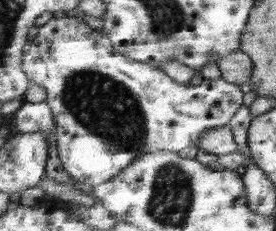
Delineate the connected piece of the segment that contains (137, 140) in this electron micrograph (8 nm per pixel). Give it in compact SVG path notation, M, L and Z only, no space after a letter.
M68 16L55 18L43 27L38 28L38 33L32 40L29 50L24 54L24 71L28 74L29 80L33 84L35 83L46 89L46 101L49 104L49 108L52 109L55 118L56 140L60 159L70 176L82 182L85 188L93 188L107 182L113 176L116 177L117 174L121 174L131 161L134 161L143 153L160 150L178 153L180 150L188 149L193 145L199 145L200 139L208 130L229 125L235 114L243 107L243 90L239 88L238 84L226 81L222 76L216 79L205 79L200 85L195 86L186 86L178 83L161 68L129 58L129 55L121 54L111 39L107 38L102 31L93 30L87 22L83 22L82 18L77 19Z

